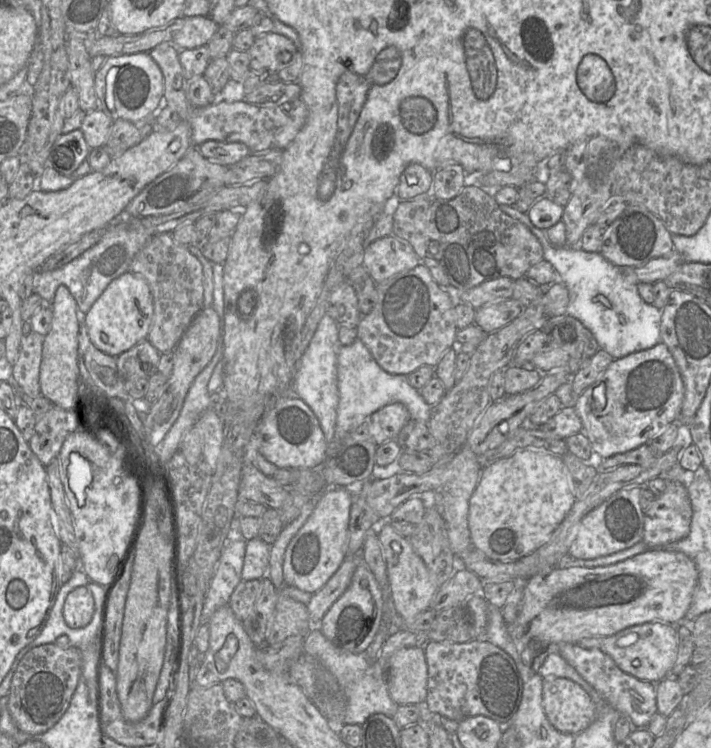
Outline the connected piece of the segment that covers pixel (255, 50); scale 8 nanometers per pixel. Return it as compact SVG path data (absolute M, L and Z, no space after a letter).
M270 32L256 38L247 52L251 71L277 73L292 61L299 50L286 36Z

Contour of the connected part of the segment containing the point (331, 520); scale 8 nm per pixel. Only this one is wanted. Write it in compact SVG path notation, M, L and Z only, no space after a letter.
M345 487L331 488L322 494L314 510L286 548L283 561L285 585L315 593L337 571L347 556L351 505L352 493Z

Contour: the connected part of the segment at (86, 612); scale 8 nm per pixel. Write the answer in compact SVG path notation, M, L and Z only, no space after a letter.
M79 586L67 595L63 616L71 628L82 628L92 619L95 611L94 597L86 586Z

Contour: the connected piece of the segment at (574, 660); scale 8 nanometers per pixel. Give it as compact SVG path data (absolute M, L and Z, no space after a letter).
M562 644L555 648L601 698L618 714L626 716L633 728L646 728L657 713L656 683L643 681L623 672L607 654L598 649L583 649L577 644Z

